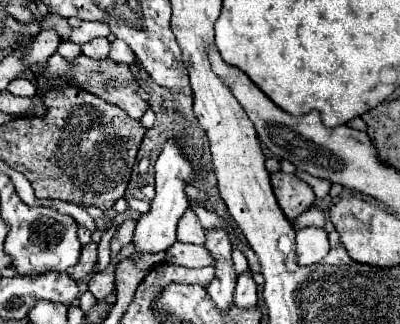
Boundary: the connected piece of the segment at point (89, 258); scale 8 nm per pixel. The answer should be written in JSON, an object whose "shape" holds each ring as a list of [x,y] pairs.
{"shape":[[[87,243],[81,251],[81,257],[77,261],[75,267],[67,269],[69,277],[73,277],[75,281],[83,281],[85,277],[89,277],[95,269],[95,263],[97,263],[97,245],[95,243]]]}

